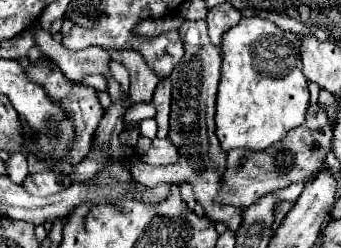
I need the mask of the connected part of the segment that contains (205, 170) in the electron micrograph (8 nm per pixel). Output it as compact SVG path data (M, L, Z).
M187 20L179 28L179 36L185 44L185 56L177 64L171 74L173 82L173 100L171 100L171 126L169 126L169 140L179 150L179 160L173 166L145 166L138 157L131 161L133 178L145 186L155 188L157 184L183 184L189 182L193 186L193 194L197 202L205 208L207 218L215 222L223 222L229 230L237 232L241 226L241 208L233 206L219 206L213 202L221 188L221 174L225 172L227 154L221 150L219 140L215 136L215 96L221 76L221 52L215 48L207 36L207 22Z

